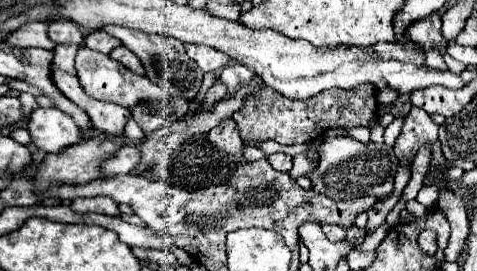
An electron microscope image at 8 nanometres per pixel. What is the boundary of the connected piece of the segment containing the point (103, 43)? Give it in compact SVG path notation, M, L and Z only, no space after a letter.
M97 30L97 32L91 32L87 38L85 38L85 46L89 46L91 50L97 50L97 52L103 52L103 54L109 54L113 48L117 48L121 42L117 38L113 38L111 34L103 32L103 30Z

